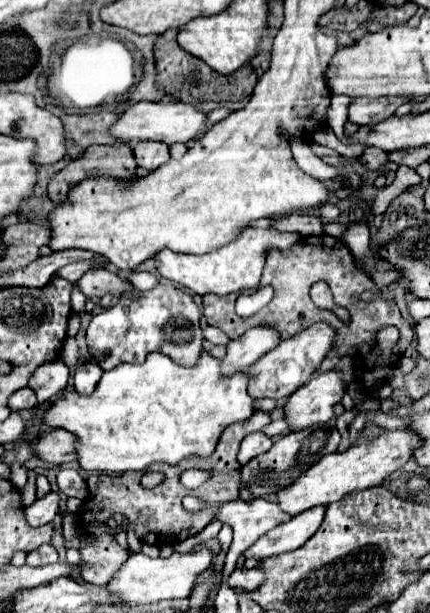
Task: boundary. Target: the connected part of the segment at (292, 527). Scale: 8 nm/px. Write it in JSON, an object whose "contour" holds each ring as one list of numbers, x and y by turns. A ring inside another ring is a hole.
{"contour":[[311,507,309,511,303,511,295,517,291,517,291,521,277,525,275,529,271,529,263,537,259,537,257,543,245,551,245,557,265,559,271,555,299,549,319,529,319,525,325,517,325,511,327,511,327,507]]}

